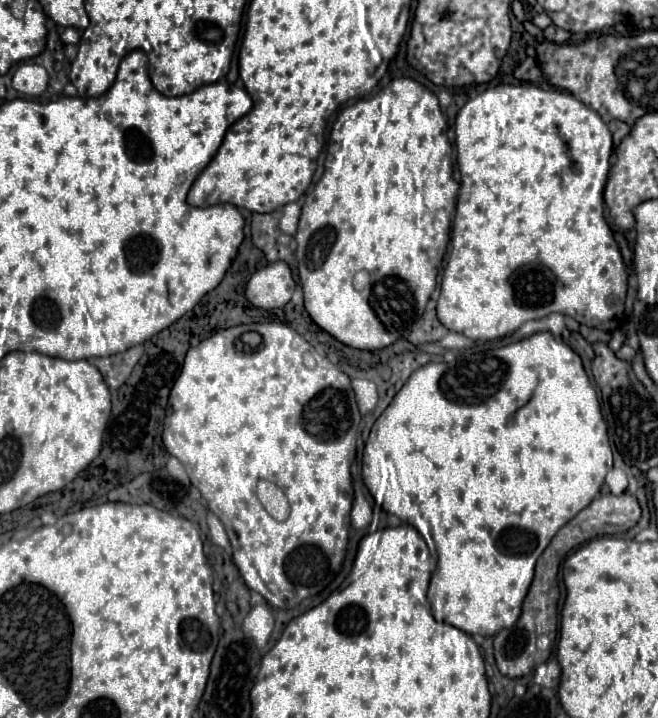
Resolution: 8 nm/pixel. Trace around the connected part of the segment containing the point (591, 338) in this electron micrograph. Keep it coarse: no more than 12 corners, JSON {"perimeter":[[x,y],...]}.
{"perimeter":[[582,325],[579,332],[591,344],[607,343],[610,333]]}

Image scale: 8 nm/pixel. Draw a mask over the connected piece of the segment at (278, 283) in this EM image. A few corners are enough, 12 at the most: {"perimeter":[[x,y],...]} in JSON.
{"perimeter":[[285,262],[257,270],[245,288],[263,310],[291,300],[295,280]]}

